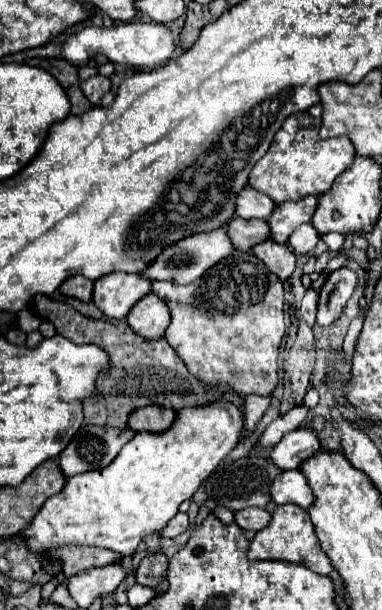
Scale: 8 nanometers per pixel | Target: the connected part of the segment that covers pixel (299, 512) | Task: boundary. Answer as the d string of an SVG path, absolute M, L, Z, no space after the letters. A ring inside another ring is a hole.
M285 504L285 506L277 506L271 514L271 522L267 524L267 528L259 530L255 534L255 538L251 540L249 546L249 558L251 560L285 560L285 562L295 562L295 564L303 564L309 570L317 572L317 574L331 574L333 566L331 560L327 558L327 554L323 554L317 536L315 536L315 528L311 524L311 518L307 514L307 510L299 508L297 504Z

